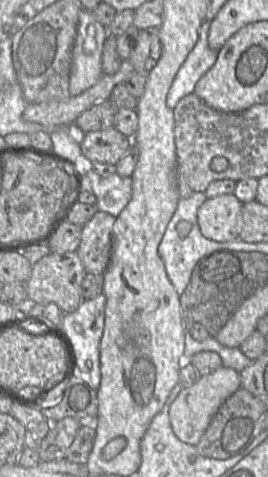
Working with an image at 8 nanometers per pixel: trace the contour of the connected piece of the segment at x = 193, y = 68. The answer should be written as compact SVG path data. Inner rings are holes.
M205 20L199 28L198 40L179 68L167 94L167 106L172 110L178 102L194 93L198 80L215 64L217 51L209 47L211 21Z

